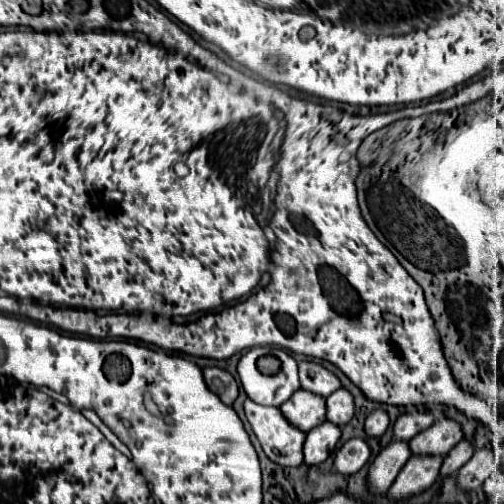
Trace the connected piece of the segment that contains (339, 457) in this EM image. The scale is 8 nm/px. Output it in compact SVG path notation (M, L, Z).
M350 439L346 441L340 451L336 453L336 459L334 459L334 465L340 473L344 475L352 475L356 473L358 469L364 467L364 463L370 459L370 447L366 443L366 439Z

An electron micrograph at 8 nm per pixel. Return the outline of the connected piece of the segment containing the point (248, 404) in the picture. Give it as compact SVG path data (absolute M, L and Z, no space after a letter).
M246 399L244 411L264 453L274 463L290 467L298 467L302 463L302 445L306 433L296 429L278 407L266 407L252 403L252 399Z

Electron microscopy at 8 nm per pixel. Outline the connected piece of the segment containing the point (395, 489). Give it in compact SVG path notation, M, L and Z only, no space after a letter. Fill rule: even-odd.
M412 455L388 489L388 495L402 499L428 489L438 479L442 459L444 455L440 455L440 459L432 459L432 455Z

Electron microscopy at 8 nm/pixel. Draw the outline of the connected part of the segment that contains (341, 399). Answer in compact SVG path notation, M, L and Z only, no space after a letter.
M340 387L326 399L326 417L328 421L344 427L354 415L354 397L348 389Z

